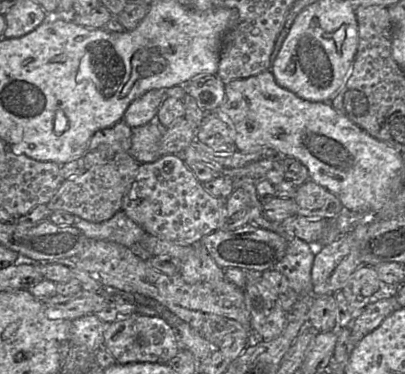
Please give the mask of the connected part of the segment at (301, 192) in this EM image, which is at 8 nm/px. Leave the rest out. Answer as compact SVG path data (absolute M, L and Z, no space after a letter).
M310 179L297 187L294 201L297 215L310 219L333 219L343 208L334 194Z

